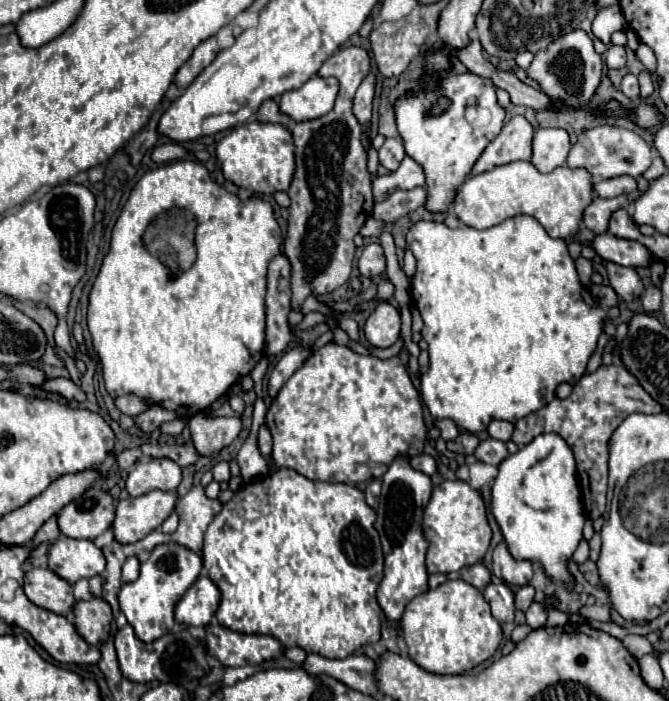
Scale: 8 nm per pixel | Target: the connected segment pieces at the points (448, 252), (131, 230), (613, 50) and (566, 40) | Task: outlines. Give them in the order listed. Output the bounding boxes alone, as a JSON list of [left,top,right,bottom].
[[406,215,606,433],[88,160,282,417],[604,45,626,69],[528,29,604,109]]

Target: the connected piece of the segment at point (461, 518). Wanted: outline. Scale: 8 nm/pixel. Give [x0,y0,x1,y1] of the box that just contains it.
[422,479,492,575]

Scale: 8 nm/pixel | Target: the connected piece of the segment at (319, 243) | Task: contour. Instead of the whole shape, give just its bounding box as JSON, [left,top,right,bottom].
[284,47,372,311]

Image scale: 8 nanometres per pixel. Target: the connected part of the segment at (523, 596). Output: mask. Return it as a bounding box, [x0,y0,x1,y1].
[516,585,534,611]

